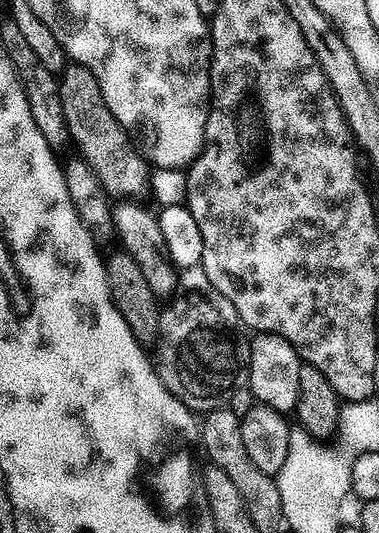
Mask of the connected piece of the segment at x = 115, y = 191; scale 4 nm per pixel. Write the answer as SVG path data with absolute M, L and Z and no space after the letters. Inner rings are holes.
M66 64L57 82L59 99L63 103L63 119L69 132L69 141L85 160L87 167L95 171L106 193L114 198L132 198L144 190L148 180L147 162L130 130L111 115L111 107L103 103L103 91L99 91L99 79L91 75L86 65Z

